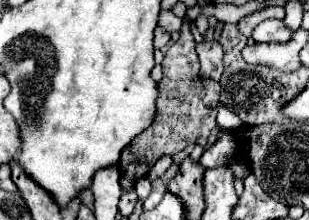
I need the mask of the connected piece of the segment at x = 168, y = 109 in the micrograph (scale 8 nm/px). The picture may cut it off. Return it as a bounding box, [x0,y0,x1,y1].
[120,19,220,191]

